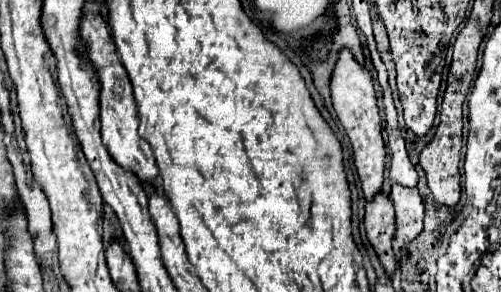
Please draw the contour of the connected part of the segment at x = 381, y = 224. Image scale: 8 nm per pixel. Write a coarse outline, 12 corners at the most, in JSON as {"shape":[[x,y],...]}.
{"shape":[[393,201],[365,203],[365,231],[387,275],[395,271]]}

